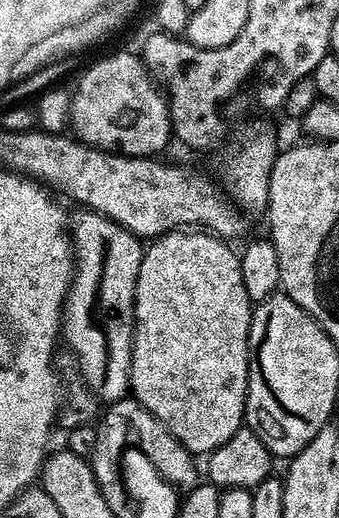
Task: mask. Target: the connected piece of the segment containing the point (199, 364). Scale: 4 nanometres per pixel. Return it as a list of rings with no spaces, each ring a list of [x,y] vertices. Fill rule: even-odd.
[[[204,230],[171,231],[151,241],[144,248],[144,257],[140,259],[138,282],[136,283],[136,307],[134,309],[134,331],[132,334],[132,379],[131,395],[143,408],[150,410],[171,430],[176,438],[188,447],[193,454],[207,454],[226,442],[244,424],[244,399],[248,393],[248,331],[252,321],[254,302],[246,294],[242,282],[240,258],[231,243]]]

